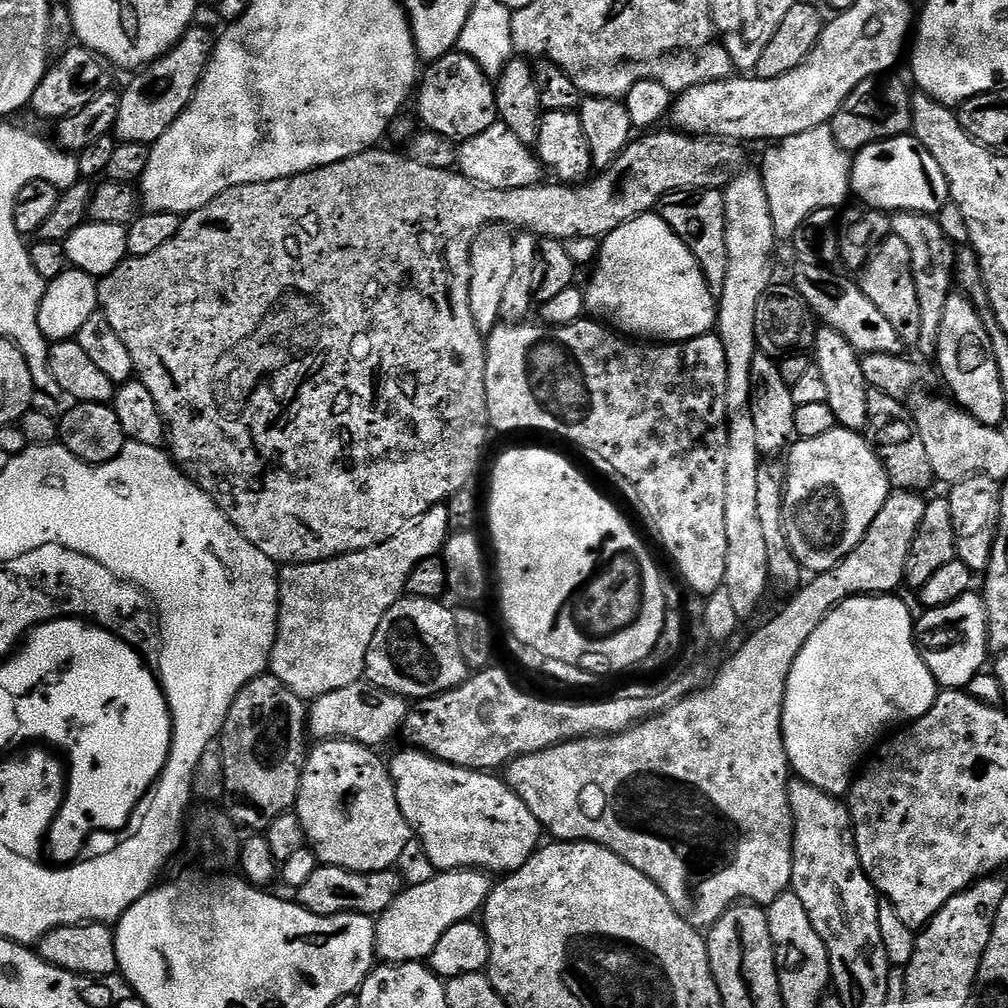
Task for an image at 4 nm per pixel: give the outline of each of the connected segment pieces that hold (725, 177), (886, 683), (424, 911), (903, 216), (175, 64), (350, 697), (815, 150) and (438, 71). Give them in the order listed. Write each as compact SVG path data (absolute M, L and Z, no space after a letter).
M652 130L639 140L633 139L627 150L613 162L609 168L603 169L599 174L593 175L591 179L583 184L566 185L559 182L541 182L535 184L532 188L515 188L514 190L494 190L481 184L476 184L470 178L461 176L459 171L449 170L447 168L435 168L434 166L422 166L414 162L407 155L395 156L392 152L383 152L383 147L367 148L362 154L354 154L354 158L346 158L342 162L334 162L330 166L315 168L309 172L303 172L297 176L287 176L281 180L271 180L270 182L258 182L257 184L247 184L246 186L234 186L226 189L222 194L218 194L206 206L198 210L187 213L180 221L178 234L166 242L166 246L161 246L159 250L154 250L154 254L142 254L141 256L128 256L121 262L113 272L99 277L95 285L94 292L98 297L99 311L114 326L114 334L122 338L126 345L126 350L130 350L132 367L135 375L154 394L154 402L162 414L166 425L167 435L172 440L171 455L178 463L178 467L185 476L195 480L198 487L204 491L208 497L224 511L226 518L237 530L246 537L251 544L258 546L266 558L275 560L277 565L286 564L313 564L319 560L329 560L335 556L344 556L347 552L357 552L378 546L394 534L398 534L406 525L412 524L422 514L426 514L430 509L443 505L445 501L458 491L467 489L472 483L472 475L476 472L476 467L480 464L480 455L484 452L484 443L488 440L490 425L488 422L488 403L486 402L486 372L485 358L486 340L474 326L474 314L470 314L470 278L472 277L472 243L476 240L476 235L487 228L489 224L503 224L513 226L512 224L524 224L525 231L532 233L537 238L546 240L559 240L569 242L568 240L592 240L609 236L618 226L622 226L626 221L632 220L635 216L643 216L651 213L660 203L660 199L671 192L682 192L685 190L695 190L697 188L719 188L724 189L728 183L733 180L737 174L745 167L744 152L739 143L713 138L710 136L690 136L687 132L677 132L667 130Z
M877 594L843 600L810 634L788 675L784 695L784 749L791 771L799 779L810 782L810 786L818 786L818 790L837 798L847 797L862 761L885 735L884 728L904 726L922 718L938 695L937 682L916 647L914 612L912 616L898 597Z
M479 870L436 872L422 885L405 887L400 897L375 921L376 954L385 964L410 964L427 961L438 946L438 938L463 920L472 920L483 909L492 893L493 881Z
M898 212L892 216L892 235L902 238L910 249L914 290L918 290L918 306L922 310L922 334L918 351L929 358L935 357L936 343L942 324L942 310L946 308L946 298L954 294L954 250L942 234L942 226L935 215L922 212Z
M193 26L184 33L176 45L165 56L160 56L152 64L139 69L120 95L118 118L113 128L116 138L121 142L142 142L155 144L162 134L186 110L198 82L208 65L214 47L214 36L203 26Z
M361 682L342 686L342 690L330 690L330 694L322 694L307 705L308 710L308 734L313 741L322 740L353 740L373 750L379 749L379 744L384 744L392 735L399 733L404 720L408 717L410 704L405 697L396 696L393 692L382 690L378 686Z
M828 124L806 130L806 134L794 134L785 140L775 141L769 148L772 149L764 156L762 175L766 198L770 198L770 218L774 218L777 241L791 241L798 226L802 226L814 210L840 210L849 203L853 157L834 142Z
M453 50L442 58L431 61L423 69L414 92L416 112L425 129L437 132L447 140L463 142L490 130L498 123L496 90L493 81L464 52Z

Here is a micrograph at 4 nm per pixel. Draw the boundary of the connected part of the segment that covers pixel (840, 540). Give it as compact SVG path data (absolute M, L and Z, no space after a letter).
M839 426L831 428L819 438L797 439L787 456L782 502L786 542L805 573L829 572L860 545L866 530L870 530L870 522L878 518L878 510L882 510L890 495L888 475L867 439L859 432L851 432L849 428Z

